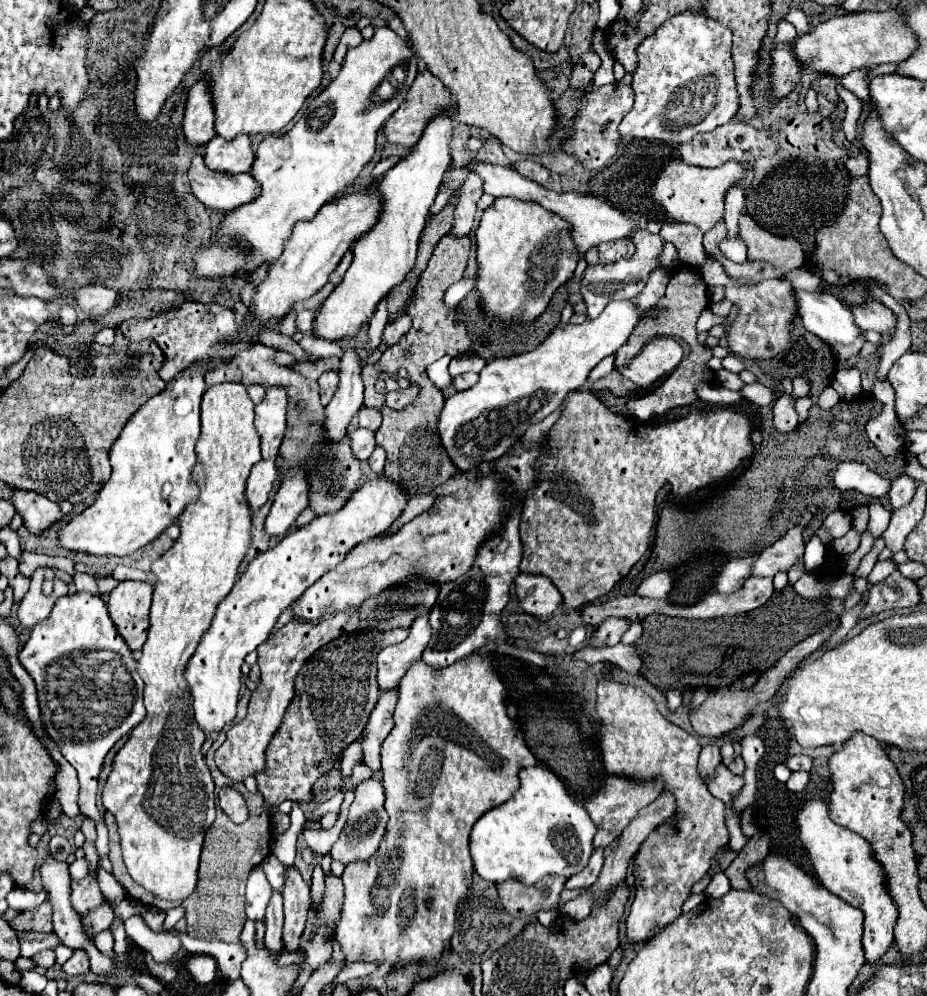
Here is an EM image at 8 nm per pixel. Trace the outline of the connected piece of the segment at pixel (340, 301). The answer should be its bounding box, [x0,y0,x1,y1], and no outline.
[314,112,452,340]

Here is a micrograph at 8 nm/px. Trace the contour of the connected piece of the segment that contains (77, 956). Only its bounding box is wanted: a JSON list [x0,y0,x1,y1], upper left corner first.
[62,948,90,976]

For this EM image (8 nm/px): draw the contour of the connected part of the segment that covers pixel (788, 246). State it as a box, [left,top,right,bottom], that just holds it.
[738,212,804,272]

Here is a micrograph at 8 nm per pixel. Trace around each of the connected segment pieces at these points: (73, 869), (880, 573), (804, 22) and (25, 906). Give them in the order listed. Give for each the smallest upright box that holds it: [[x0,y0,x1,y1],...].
[[70,858,88,882],[868,556,898,584],[786,10,808,34],[7,887,46,912]]

